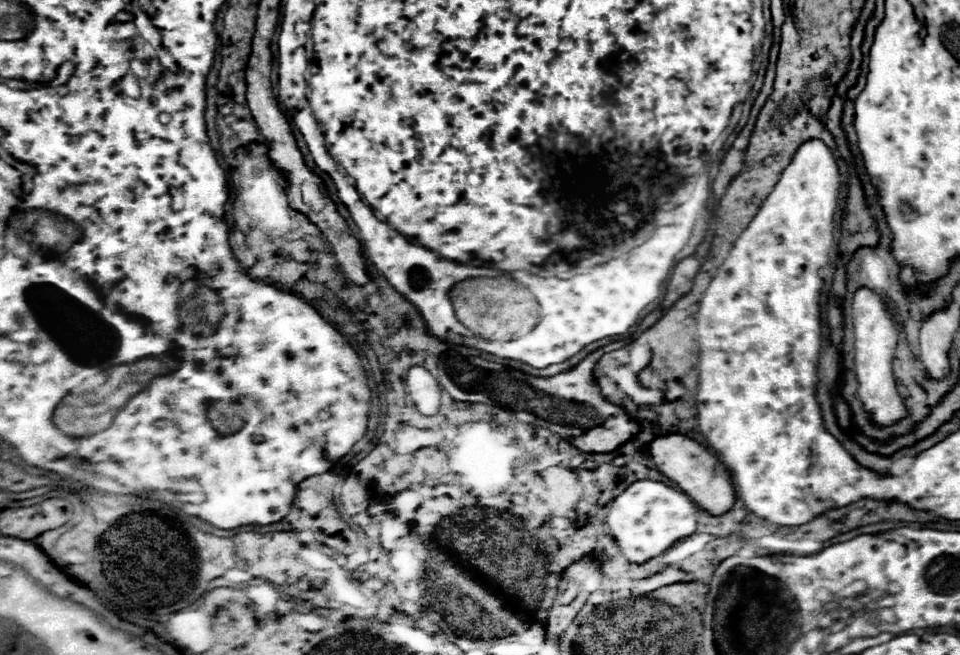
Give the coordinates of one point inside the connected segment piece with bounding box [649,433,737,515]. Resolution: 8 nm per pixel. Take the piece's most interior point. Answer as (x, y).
(703, 477)

